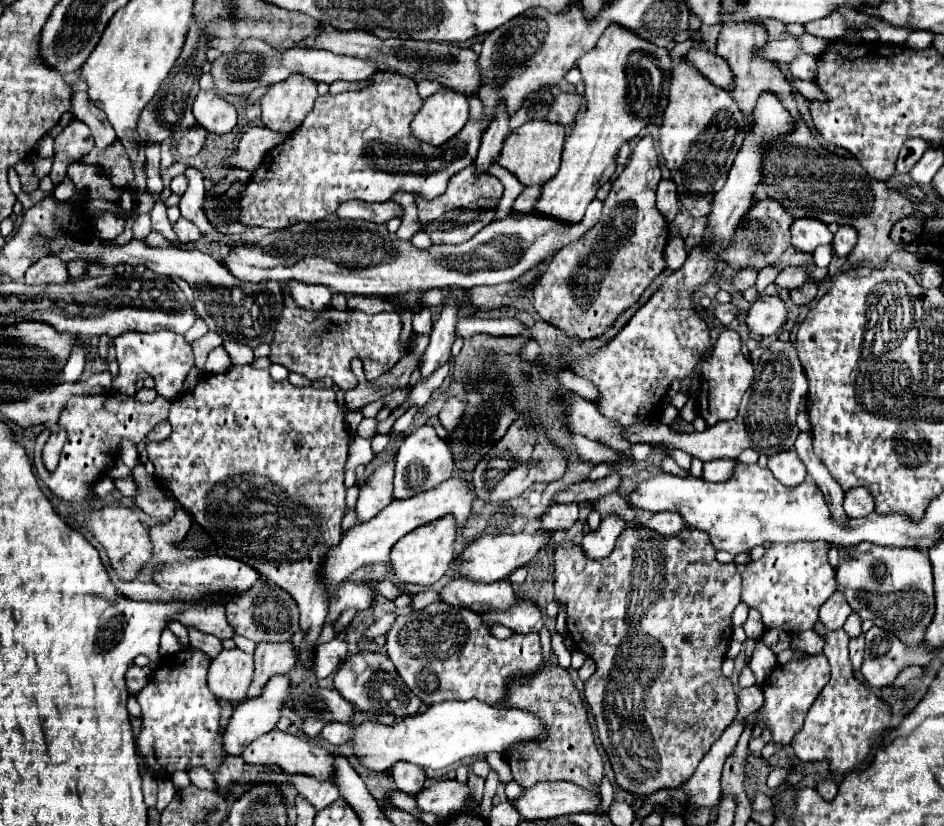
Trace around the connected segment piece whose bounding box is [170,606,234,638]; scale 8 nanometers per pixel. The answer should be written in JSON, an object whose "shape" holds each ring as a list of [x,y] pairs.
{"shape":[[[212,606],[212,608],[188,608],[176,618],[170,618],[170,622],[182,622],[184,626],[192,626],[204,634],[214,634],[216,638],[232,638],[234,630],[228,626],[224,608]]]}

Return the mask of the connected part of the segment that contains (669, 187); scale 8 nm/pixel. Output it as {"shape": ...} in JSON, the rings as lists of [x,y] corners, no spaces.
{"shape":[[[662,180],[658,190],[656,190],[656,208],[660,214],[672,222],[676,212],[678,212],[678,196],[676,196],[676,186],[672,180]]]}

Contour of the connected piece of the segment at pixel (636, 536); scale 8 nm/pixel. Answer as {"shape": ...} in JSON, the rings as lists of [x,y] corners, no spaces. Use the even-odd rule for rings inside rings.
{"shape":[[[628,528],[620,534],[614,550],[610,556],[602,558],[602,560],[590,560],[584,556],[584,552],[574,546],[572,542],[564,542],[562,546],[556,548],[554,552],[554,560],[556,560],[556,598],[564,598],[568,602],[568,632],[574,638],[576,646],[586,652],[590,658],[596,660],[596,672],[590,676],[590,680],[586,680],[584,684],[584,696],[586,702],[592,708],[592,714],[596,718],[596,728],[598,728],[598,738],[610,758],[612,770],[616,774],[616,784],[630,792],[632,796],[648,796],[652,792],[658,792],[662,788],[678,788],[682,786],[686,780],[690,780],[690,776],[696,772],[700,760],[706,756],[706,752],[710,750],[710,746],[722,736],[722,732],[732,724],[734,716],[736,716],[736,694],[732,688],[730,678],[726,678],[720,670],[722,660],[726,656],[728,644],[730,644],[730,636],[732,636],[732,610],[738,606],[740,602],[740,574],[736,570],[736,564],[720,564],[714,558],[716,550],[708,538],[708,534],[704,534],[702,530],[694,530],[694,528],[686,528],[682,530],[678,536],[660,536],[660,534],[652,534],[646,528]]]}

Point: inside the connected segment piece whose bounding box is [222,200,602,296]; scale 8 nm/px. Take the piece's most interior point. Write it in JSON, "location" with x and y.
{"location":[350,256]}

